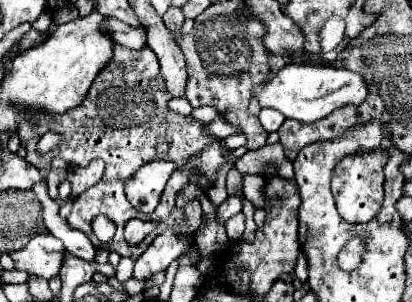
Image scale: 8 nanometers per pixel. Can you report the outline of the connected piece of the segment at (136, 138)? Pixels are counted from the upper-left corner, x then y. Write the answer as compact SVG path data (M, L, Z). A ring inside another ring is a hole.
M116 43L112 59L108 61L108 65L102 67L102 71L94 79L88 95L84 97L84 101L78 107L66 111L64 115L42 117L42 121L38 125L24 125L24 129L20 131L20 145L28 151L26 161L36 165L40 171L44 167L42 161L46 161L48 157L44 157L44 159L40 159L40 157L32 159L32 157L36 155L38 139L46 131L58 131L64 135L64 145L54 155L62 157L66 163L84 167L90 163L90 157L102 159L106 163L106 171L104 171L104 177L100 179L100 183L96 187L90 187L88 191L84 191L80 197L74 199L72 213L66 219L70 223L70 227L86 233L88 239L94 243L94 247L106 247L108 251L118 251L120 255L132 255L132 247L124 241L124 235L122 235L126 221L132 217L154 221L158 227L164 227L164 229L170 225L180 225L180 221L184 219L184 223L186 223L184 229L188 229L188 233L194 233L202 225L200 201L190 201L184 209L176 211L174 199L176 199L176 193L188 183L188 177L192 173L196 173L194 169L184 169L184 157L192 157L192 153L198 153L204 145L218 141L218 139L204 135L202 123L194 121L192 117L170 113L166 107L166 103L170 99L172 97L168 97L168 93L164 93L164 81L160 81L160 67L158 67L156 55L148 47L134 51L134 49L128 49L128 47L122 47ZM160 141L166 141L170 145L170 151L166 155L162 155L164 161L174 161L178 165L178 169L170 175L156 211L150 215L144 215L144 213L138 213L128 203L124 185L126 185L126 177L136 173L138 167L142 167L148 161L158 159L154 147ZM96 215L106 215L108 219L114 221L116 235L110 243L104 243L104 245L98 243L98 239L92 231L92 219Z

